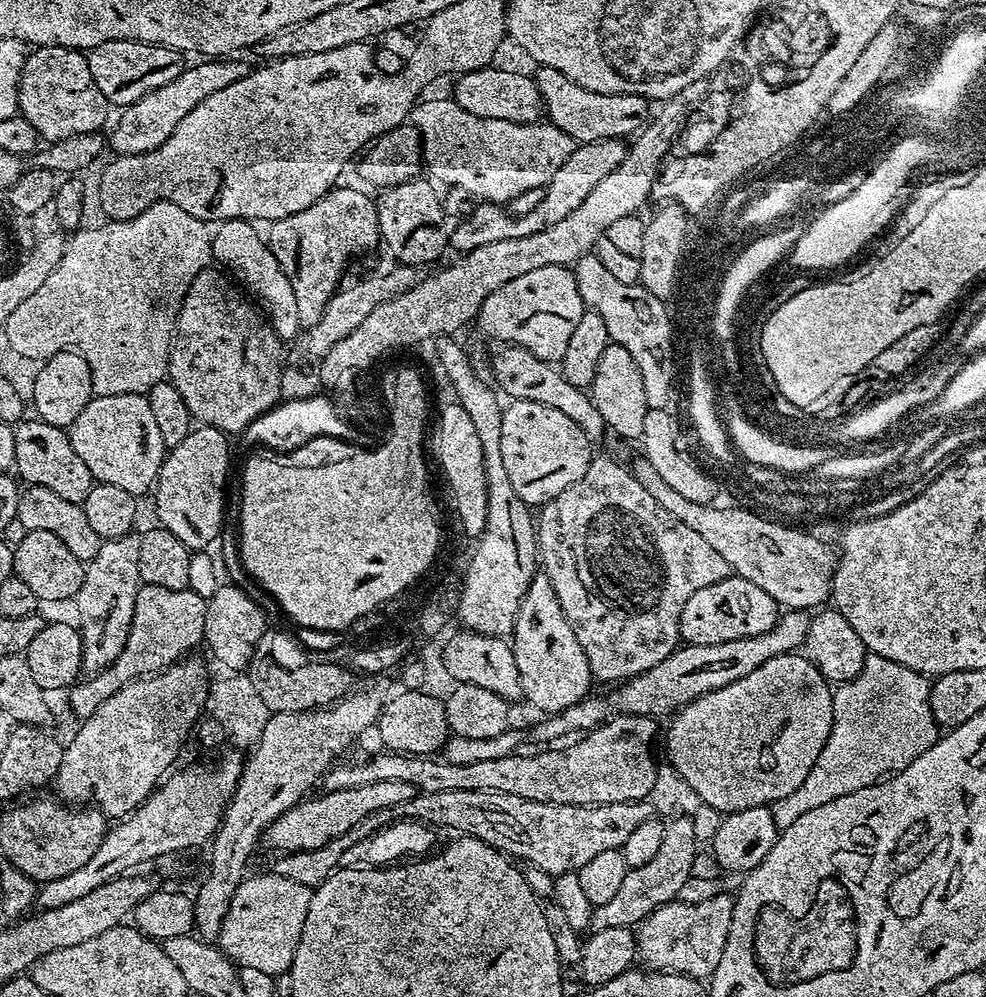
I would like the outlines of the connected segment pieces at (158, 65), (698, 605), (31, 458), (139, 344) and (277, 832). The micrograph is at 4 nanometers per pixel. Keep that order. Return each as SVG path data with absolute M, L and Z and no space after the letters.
M137 40L102 42L91 48L87 57L90 74L98 85L98 90L102 90L102 94L112 106L127 106L138 102L142 94L150 94L150 90L158 90L158 86L174 82L174 78L178 78L178 74L182 74L186 67L185 53L179 52L177 48Z
M730 574L714 586L702 586L693 594L690 602L682 606L680 615L680 639L684 644L713 644L734 642L734 638L750 638L770 630L778 619L778 605L766 590L754 586L746 578Z
M24 418L15 425L15 475L21 481L24 479L25 485L46 486L46 490L54 490L54 494L66 498L66 502L83 504L94 483L90 470L86 470L86 462L82 462L82 458L78 458L78 453L74 451L74 446L70 446L70 438L65 429L50 426L39 418L31 419Z
M160 200L150 207L138 218L129 220L114 220L107 222L101 229L81 229L73 231L64 241L64 253L58 266L54 266L50 278L10 314L10 318L2 326L3 339L15 352L25 355L41 362L51 358L59 352L76 352L90 366L92 375L92 391L98 396L109 396L110 394L134 394L135 392L146 394L158 382L165 379L168 371L168 352L172 349L172 334L176 331L176 319L180 313L180 307L184 305L184 300L188 297L188 288L194 282L194 278L204 268L213 263L212 257L212 235L209 225L205 221L194 218L194 214L186 214L182 206L174 206L169 200Z
M369 782L366 786L350 786L319 795L301 800L264 829L262 840L273 848L273 853L301 852L326 846L326 842L338 838L338 834L346 834L350 826L374 814L374 810L386 810L389 806L410 802L417 791L414 786L410 786L410 782Z

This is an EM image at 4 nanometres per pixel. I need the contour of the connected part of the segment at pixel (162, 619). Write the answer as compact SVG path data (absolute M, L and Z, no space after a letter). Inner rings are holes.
M141 583L138 598L134 602L134 618L130 622L130 634L126 638L126 646L122 646L122 654L109 668L89 675L88 680L81 679L71 685L67 693L68 704L76 715L77 721L90 718L110 694L117 692L132 680L138 680L154 672L161 672L177 660L183 660L196 647L201 647L206 630L207 599L192 592L191 587L174 590L166 586L150 586ZM84 680L84 681L83 681ZM72 692L72 693L71 693Z

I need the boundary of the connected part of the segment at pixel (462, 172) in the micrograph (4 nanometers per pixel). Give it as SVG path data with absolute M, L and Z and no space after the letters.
M452 98L446 100L424 100L413 104L410 123L420 132L423 148L423 167L433 181L444 186L461 187L469 191L473 198L489 204L507 205L510 198L518 198L518 194L526 194L526 190L534 190L538 186L536 176L547 177L554 165L566 158L578 147L577 141L570 138L562 130L547 122L519 124L502 121L500 118L484 118L470 114L455 103Z

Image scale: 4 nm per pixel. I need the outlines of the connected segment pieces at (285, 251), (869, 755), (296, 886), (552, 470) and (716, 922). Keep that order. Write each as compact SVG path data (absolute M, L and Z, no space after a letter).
M343 186L333 188L314 206L298 210L298 214L271 221L269 228L272 229L266 232L267 244L294 288L298 322L304 330L322 317L327 303L341 287L340 279L348 263L381 243L376 200L356 188Z
M865 655L860 671L851 680L843 681L840 689L832 692L832 729L828 735L822 754L818 754L818 762L810 766L804 781L794 794L771 805L772 823L782 830L806 814L806 810L814 810L816 804L825 804L839 796L854 794L854 790L862 790L866 786L877 783L889 774L902 771L918 754L922 754L938 739L938 726L928 706L928 690L930 684L920 673L902 666L898 662L890 662L890 658Z
M271 874L249 875L238 886L230 902L226 922L222 922L219 947L240 968L280 978L283 972L285 975L291 969L311 897L312 889L302 886L302 882L292 882L290 878Z
M512 400L502 418L502 462L514 485L514 494L529 506L543 506L566 486L586 474L594 452L588 449L589 433L562 410L540 402Z
M721 894L697 904L673 902L655 908L638 928L639 963L641 960L645 969L658 972L679 972L693 978L711 977L722 956L722 946L732 921L732 902L731 895Z

